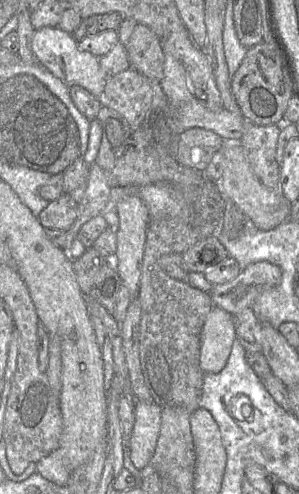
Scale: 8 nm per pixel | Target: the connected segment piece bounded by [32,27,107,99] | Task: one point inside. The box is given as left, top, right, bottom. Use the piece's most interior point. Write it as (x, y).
(57, 51)

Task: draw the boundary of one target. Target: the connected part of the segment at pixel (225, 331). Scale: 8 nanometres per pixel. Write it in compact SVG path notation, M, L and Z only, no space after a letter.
M213 306L201 331L200 367L204 373L220 372L236 339L234 316Z

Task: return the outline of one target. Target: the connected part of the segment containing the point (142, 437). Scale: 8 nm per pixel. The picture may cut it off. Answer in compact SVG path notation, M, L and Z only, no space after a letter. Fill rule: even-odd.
M152 401L135 403L134 426L128 439L130 460L141 471L154 454L159 437L162 408Z

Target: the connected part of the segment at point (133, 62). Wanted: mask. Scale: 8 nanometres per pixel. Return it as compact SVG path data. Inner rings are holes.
M137 24L124 47L131 68L152 82L162 79L164 53L159 38L150 28Z

